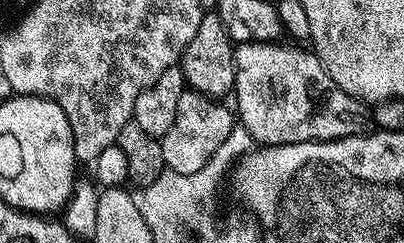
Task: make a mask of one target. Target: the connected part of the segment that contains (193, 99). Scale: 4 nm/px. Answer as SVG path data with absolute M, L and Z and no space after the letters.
M186 89L183 97L179 97L179 106L175 112L175 125L160 136L163 149L163 161L168 170L190 175L199 173L215 153L219 153L219 145L227 141L227 137L235 126L235 115L224 107L224 102L210 99L209 96L192 89Z

